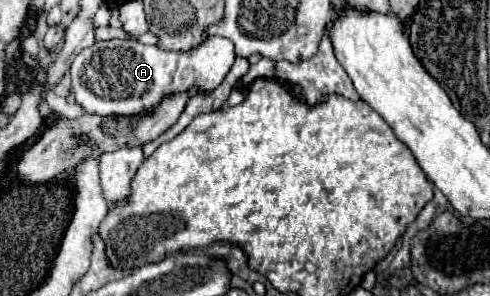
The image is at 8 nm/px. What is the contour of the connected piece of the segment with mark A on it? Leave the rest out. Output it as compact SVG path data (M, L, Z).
M210 36L196 50L164 52L158 46L146 46L136 40L108 40L84 48L72 62L72 94L86 110L100 116L134 114L154 108L170 92L210 92L234 64L234 44L224 36Z

